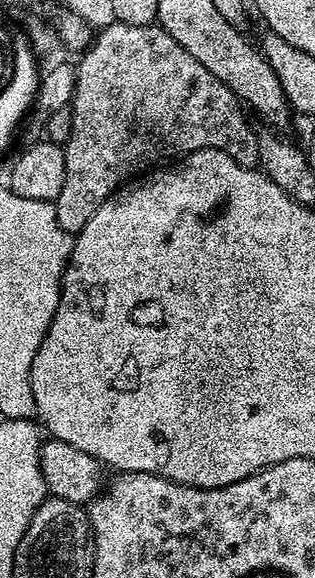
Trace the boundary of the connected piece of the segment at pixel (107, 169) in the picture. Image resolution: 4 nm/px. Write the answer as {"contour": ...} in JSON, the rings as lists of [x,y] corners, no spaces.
{"contour":[[[117,23],[107,25],[106,28],[97,30],[90,45],[81,51],[77,59],[79,61],[76,61],[74,70],[74,99],[68,106],[72,111],[72,131],[64,146],[66,151],[64,191],[60,191],[60,195],[52,202],[56,211],[56,219],[60,227],[64,227],[66,233],[71,235],[79,233],[84,223],[88,223],[88,219],[96,215],[96,207],[100,207],[100,203],[104,203],[131,179],[145,174],[151,167],[161,166],[171,159],[181,159],[188,153],[195,153],[201,149],[215,149],[224,151],[224,155],[231,157],[237,165],[257,166],[258,135],[250,130],[250,125],[246,122],[245,115],[242,114],[243,106],[238,98],[224,83],[220,83],[220,79],[216,79],[216,75],[212,75],[212,71],[208,71],[208,67],[204,67],[204,63],[196,63],[196,59],[192,59],[192,55],[188,55],[188,51],[184,51],[184,47],[180,47],[180,43],[176,43],[176,39],[172,39],[172,35],[168,35],[168,31],[164,31],[161,25],[157,23],[153,25],[119,25]]]}

